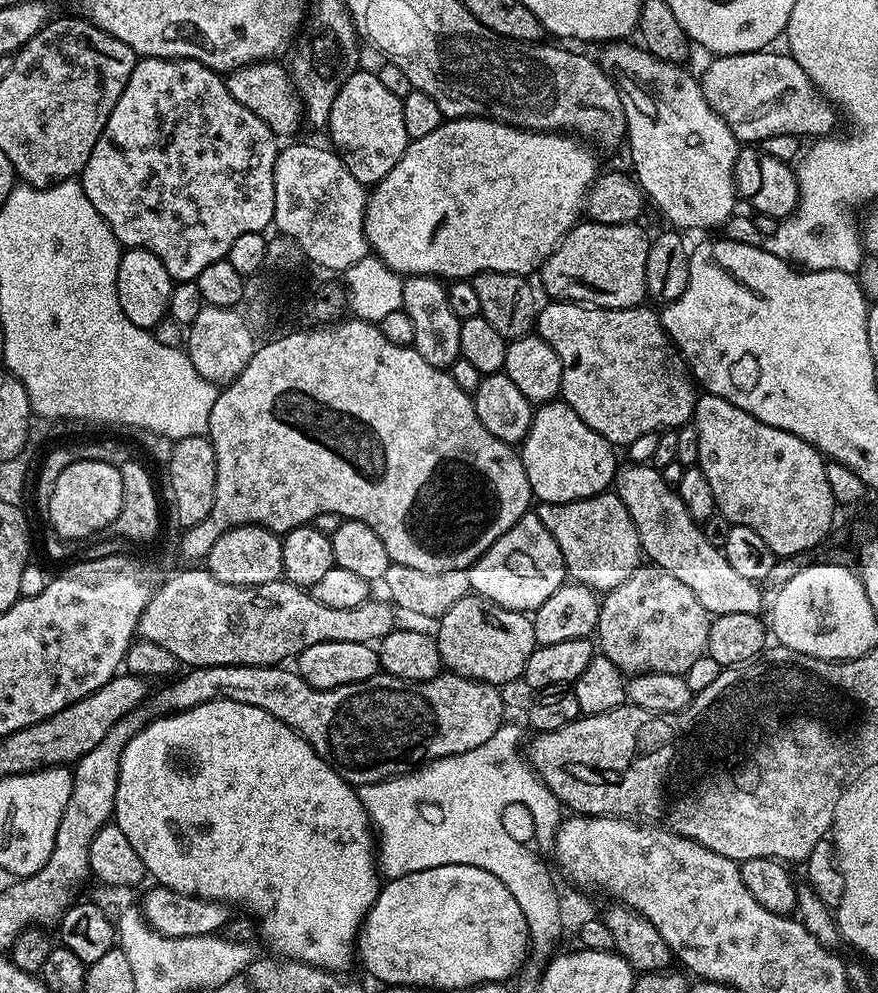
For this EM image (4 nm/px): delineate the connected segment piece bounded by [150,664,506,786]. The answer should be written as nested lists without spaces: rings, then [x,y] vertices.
[[[231,664],[192,668],[165,684],[157,696],[151,697],[153,713],[185,712],[211,700],[258,706],[258,710],[286,722],[353,786],[405,776],[433,760],[474,750],[474,746],[494,738],[506,720],[497,685],[451,674],[422,682],[377,674],[362,682],[318,690],[288,666]]]

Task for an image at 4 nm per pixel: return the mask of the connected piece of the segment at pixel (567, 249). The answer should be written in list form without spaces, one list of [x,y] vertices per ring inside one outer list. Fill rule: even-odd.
[[[580,222],[562,238],[562,242],[544,260],[538,269],[540,284],[549,292],[553,301],[566,300],[578,304],[586,304],[593,308],[634,308],[645,299],[646,286],[646,254],[650,243],[649,233],[634,224],[598,224]]]

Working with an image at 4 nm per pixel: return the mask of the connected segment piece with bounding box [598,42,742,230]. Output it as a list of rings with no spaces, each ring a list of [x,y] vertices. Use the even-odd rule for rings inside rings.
[[[608,42],[598,63],[611,76],[620,91],[620,101],[626,114],[626,149],[632,159],[631,171],[640,185],[640,191],[669,220],[676,230],[684,228],[716,228],[724,225],[737,211],[736,179],[734,166],[742,144],[726,126],[724,119],[706,102],[700,89],[700,81],[687,72],[687,67],[662,62],[654,58],[643,47],[632,42]]]

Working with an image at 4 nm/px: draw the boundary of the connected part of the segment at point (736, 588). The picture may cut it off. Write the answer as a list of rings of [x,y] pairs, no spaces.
[[[628,462],[625,465],[617,471],[614,491],[638,530],[641,553],[657,568],[666,570],[666,574],[674,574],[713,617],[759,613],[764,604],[761,585],[750,578],[742,578],[742,574],[737,574],[730,562],[726,562],[723,551],[706,542],[703,527],[690,518],[690,510],[686,510],[675,487],[664,481],[660,469],[651,463]]]

